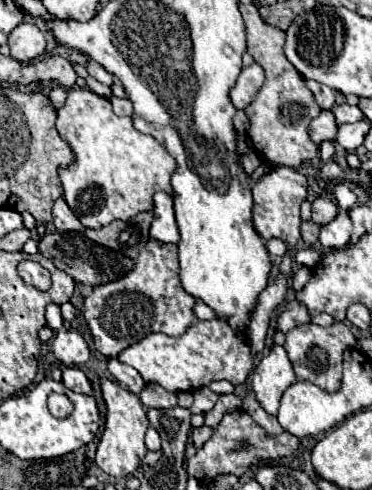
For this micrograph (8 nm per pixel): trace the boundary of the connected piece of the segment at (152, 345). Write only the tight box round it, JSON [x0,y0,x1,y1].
[118,318,254,394]

